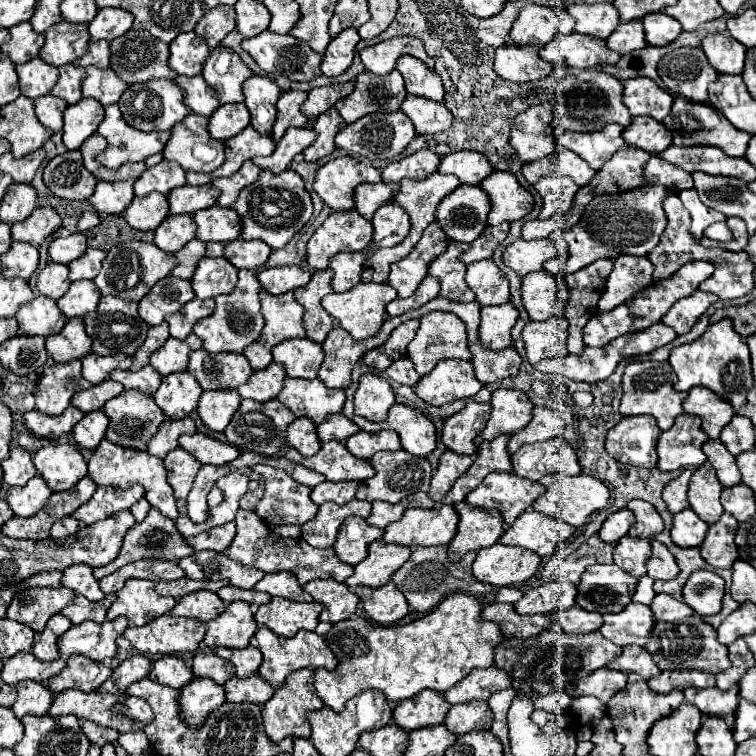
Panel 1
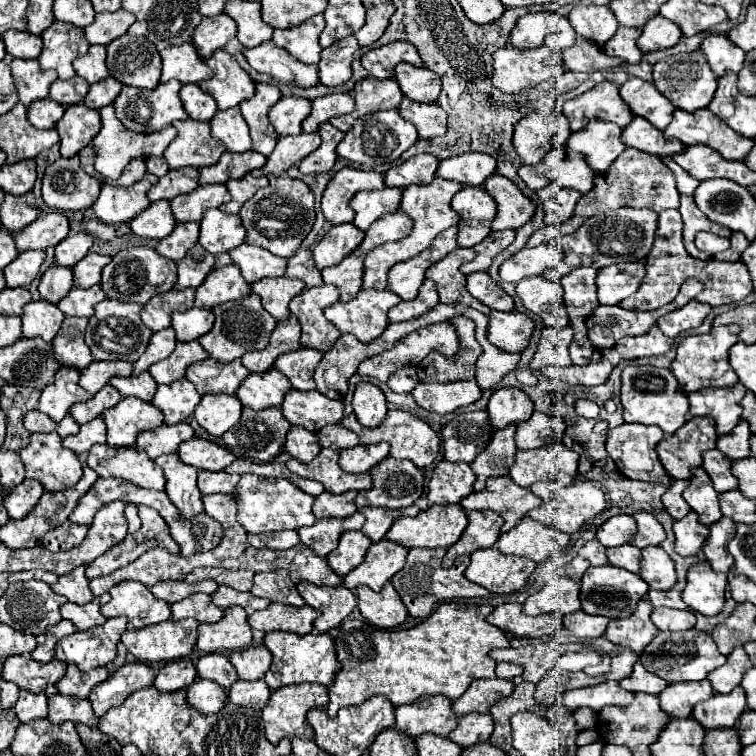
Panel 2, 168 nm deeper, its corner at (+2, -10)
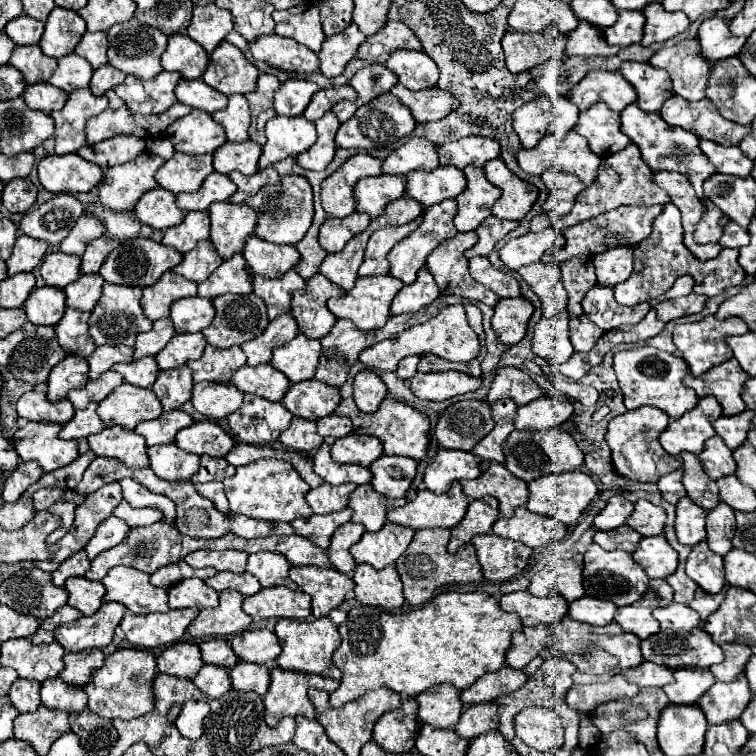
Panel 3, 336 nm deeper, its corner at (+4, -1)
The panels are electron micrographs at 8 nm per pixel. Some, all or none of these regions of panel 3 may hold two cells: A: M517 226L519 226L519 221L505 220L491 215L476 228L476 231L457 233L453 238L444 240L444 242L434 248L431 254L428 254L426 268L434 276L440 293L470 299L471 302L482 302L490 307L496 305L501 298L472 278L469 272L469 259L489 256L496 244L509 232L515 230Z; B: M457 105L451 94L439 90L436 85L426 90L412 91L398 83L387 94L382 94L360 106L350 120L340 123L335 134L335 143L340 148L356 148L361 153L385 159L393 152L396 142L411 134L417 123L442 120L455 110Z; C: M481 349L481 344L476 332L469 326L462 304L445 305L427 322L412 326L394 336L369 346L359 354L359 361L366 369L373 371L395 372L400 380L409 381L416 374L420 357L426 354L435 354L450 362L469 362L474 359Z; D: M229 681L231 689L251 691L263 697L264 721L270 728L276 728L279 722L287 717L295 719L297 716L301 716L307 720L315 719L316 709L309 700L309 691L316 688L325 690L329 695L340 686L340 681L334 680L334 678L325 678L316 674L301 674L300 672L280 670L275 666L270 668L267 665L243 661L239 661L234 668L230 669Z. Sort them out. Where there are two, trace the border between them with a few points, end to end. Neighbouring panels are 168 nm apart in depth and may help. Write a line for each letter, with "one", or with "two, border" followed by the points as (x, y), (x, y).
A: two, border (475, 231), (477, 241), (463, 254), (468, 259)
B: two, border (389, 92), (409, 111), (416, 123)
C: two, border (420, 356), (412, 354), (404, 357), (397, 364), (395, 371)
D: two, border (270, 668), (269, 685), (263, 696)

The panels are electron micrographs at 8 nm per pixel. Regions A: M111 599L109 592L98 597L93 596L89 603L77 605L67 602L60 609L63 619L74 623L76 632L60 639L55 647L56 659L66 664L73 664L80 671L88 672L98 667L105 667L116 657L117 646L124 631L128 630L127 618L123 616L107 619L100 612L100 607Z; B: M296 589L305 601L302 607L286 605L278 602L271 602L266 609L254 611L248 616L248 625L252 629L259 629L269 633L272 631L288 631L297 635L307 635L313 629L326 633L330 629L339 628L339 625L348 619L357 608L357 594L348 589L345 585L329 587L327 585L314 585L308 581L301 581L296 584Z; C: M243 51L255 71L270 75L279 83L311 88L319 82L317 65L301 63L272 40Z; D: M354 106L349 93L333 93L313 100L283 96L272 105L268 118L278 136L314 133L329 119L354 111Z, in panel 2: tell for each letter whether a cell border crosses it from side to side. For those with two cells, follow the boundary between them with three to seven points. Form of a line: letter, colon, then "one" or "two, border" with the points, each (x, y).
A: two, border (107, 619), (93, 627), (77, 630)
B: two, border (305, 604), (307, 603), (319, 613), (313, 621), (315, 628)
C: one
D: two, border (312, 100), (309, 113), (301, 122), (302, 131)

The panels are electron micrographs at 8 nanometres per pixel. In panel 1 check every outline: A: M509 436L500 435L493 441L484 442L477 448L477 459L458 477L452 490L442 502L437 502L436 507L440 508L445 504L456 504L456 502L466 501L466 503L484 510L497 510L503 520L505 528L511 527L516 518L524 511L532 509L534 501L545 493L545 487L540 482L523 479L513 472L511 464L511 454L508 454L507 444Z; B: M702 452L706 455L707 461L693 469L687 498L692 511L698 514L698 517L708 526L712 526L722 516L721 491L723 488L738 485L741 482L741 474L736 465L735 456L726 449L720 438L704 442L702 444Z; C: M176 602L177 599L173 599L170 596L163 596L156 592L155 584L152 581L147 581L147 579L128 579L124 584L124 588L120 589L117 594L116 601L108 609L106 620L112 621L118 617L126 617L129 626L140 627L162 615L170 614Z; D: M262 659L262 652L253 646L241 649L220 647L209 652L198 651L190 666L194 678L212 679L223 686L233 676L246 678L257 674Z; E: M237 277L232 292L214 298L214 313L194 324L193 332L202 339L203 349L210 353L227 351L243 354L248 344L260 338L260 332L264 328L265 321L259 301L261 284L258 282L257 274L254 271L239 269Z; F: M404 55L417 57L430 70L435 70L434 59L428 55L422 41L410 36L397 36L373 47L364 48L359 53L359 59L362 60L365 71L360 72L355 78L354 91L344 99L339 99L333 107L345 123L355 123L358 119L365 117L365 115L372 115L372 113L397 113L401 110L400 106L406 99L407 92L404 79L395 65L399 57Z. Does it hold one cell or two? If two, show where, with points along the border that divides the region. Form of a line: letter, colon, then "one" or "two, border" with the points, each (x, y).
A: two, border (512, 472), (490, 472), (465, 499)
B: two, border (707, 460), (715, 471), (717, 480), (723, 487)
C: one
D: two, border (210, 651), (226, 659), (234, 669), (235, 675)
E: one
F: two, border (395, 68), (382, 75), (375, 74), (367, 69), (365, 70)

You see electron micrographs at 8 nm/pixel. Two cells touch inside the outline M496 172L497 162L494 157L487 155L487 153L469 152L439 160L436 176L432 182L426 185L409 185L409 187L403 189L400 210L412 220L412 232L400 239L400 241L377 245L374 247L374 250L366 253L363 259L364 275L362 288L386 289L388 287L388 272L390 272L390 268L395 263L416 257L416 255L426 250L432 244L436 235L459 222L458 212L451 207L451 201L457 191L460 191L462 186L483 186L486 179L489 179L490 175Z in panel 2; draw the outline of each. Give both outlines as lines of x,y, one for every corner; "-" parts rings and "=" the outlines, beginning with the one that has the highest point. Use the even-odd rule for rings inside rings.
469,152
439,160
436,176
452,180
461,186
483,186
497,172
494,157
481,152
=
435,176
432,182
426,185
409,185
403,189
403,195
400,203
400,210
408,216
413,222
412,232
408,236
393,241
394,243
386,242
374,247
374,250
368,251
363,259
364,275
363,289
383,290
388,287
388,272
395,264
406,259
411,259
420,254
421,251
432,244
441,231
453,227
459,222
458,212
451,207
451,201
457,191
460,191
462,186
458,182
452,180
441,179

